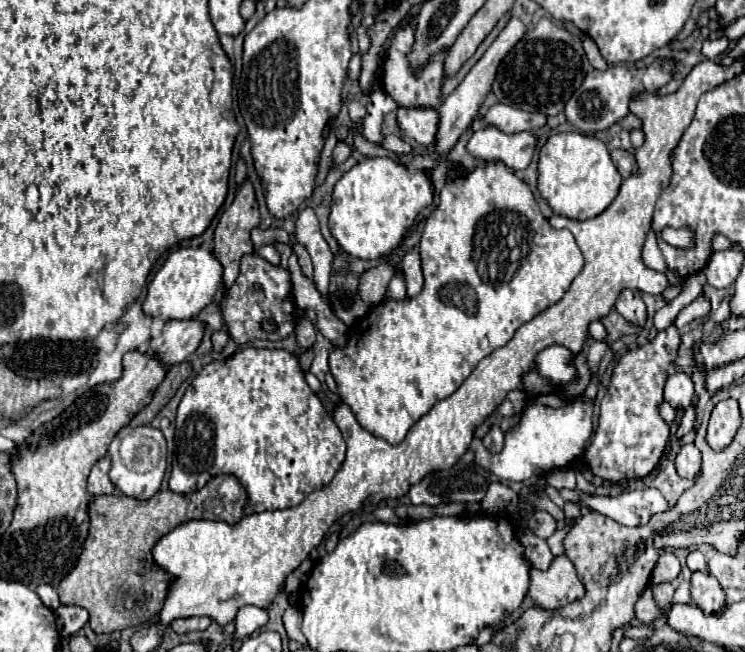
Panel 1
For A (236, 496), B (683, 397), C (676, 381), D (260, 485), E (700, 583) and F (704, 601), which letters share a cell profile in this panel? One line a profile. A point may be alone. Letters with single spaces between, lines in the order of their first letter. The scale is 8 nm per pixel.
A
B C
D
E F

